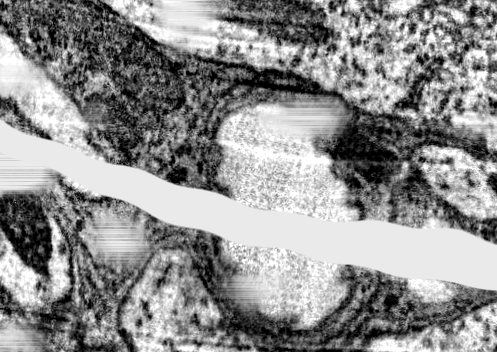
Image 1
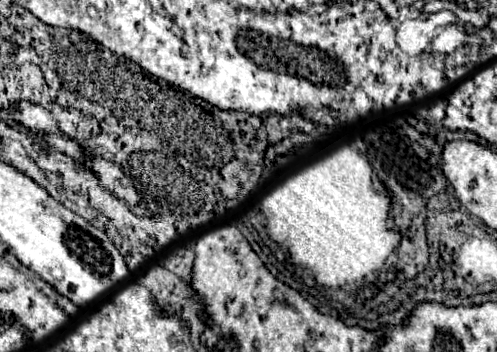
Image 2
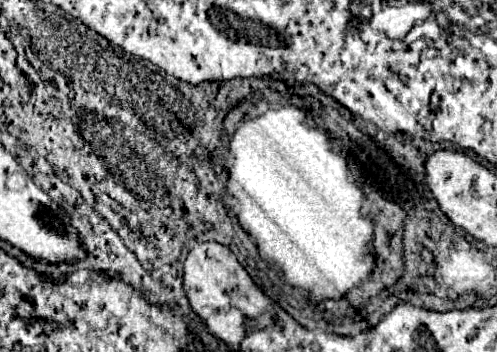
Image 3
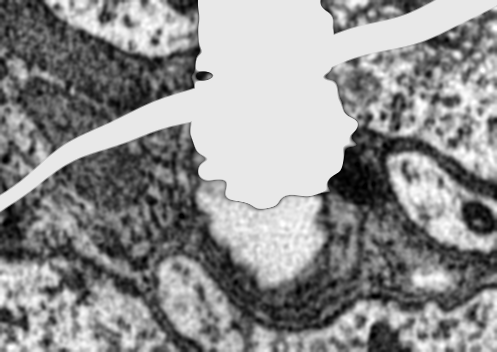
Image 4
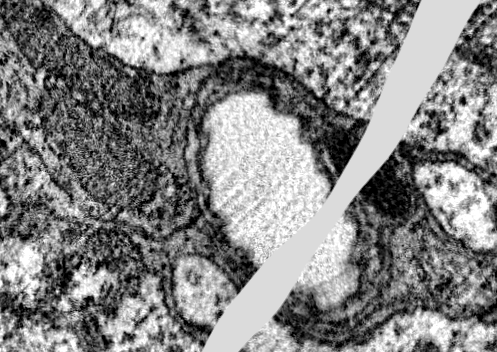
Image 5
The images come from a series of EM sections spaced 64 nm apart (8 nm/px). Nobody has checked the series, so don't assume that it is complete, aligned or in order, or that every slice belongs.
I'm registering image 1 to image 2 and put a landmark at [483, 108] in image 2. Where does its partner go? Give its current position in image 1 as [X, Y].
[451, 101]

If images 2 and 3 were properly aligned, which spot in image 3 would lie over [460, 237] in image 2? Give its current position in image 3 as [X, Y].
[442, 250]

